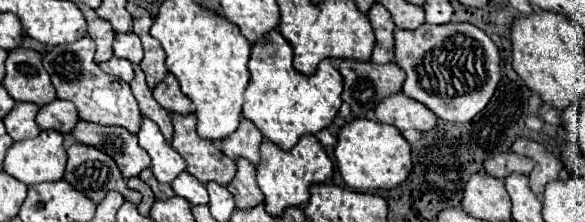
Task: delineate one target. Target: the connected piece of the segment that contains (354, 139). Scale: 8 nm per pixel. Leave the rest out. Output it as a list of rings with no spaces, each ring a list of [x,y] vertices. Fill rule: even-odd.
[[[354,119],[344,125],[338,143],[336,143],[336,161],[346,185],[354,191],[374,191],[374,189],[392,189],[398,187],[412,171],[412,155],[408,141],[400,135],[394,125],[374,123],[366,119]]]

